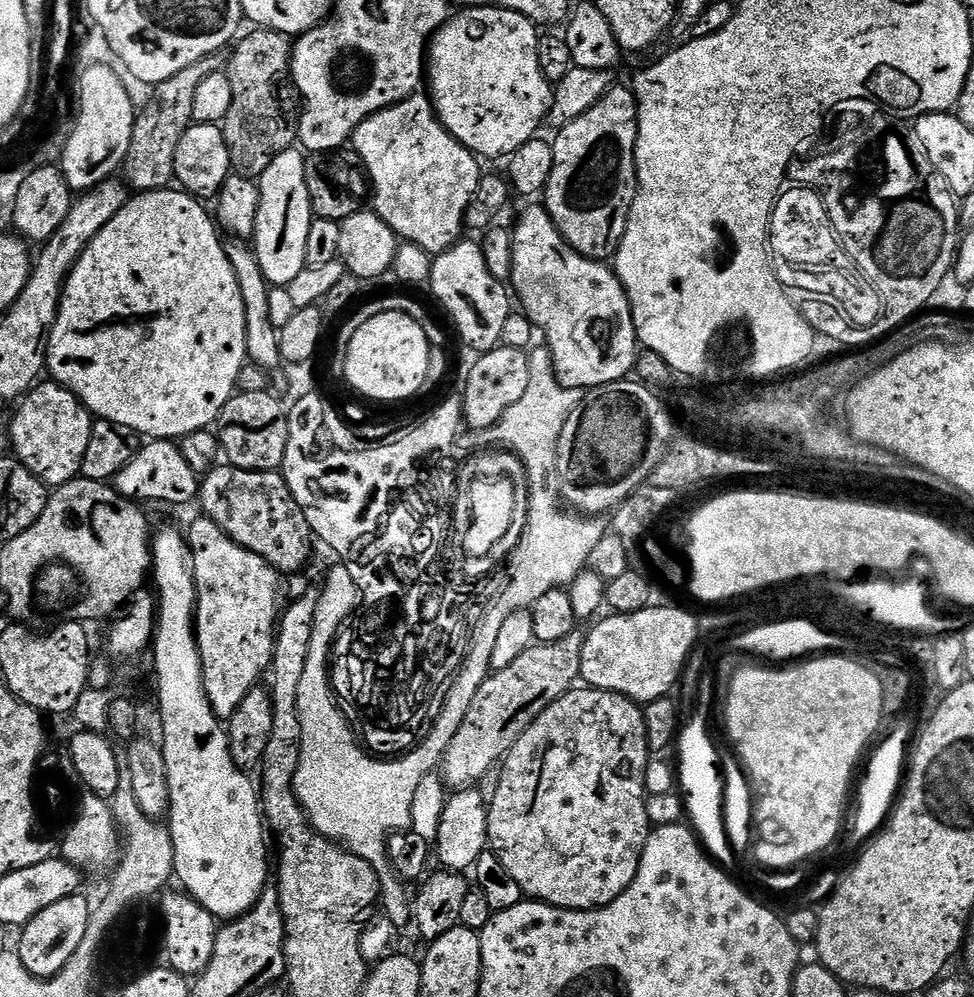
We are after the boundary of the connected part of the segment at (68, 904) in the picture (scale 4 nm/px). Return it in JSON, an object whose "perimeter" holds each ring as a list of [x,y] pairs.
{"perimeter":[[[84,894],[67,896],[62,898],[62,902],[54,902],[54,906],[46,906],[42,914],[38,914],[29,924],[23,925],[21,932],[24,933],[20,936],[18,953],[26,970],[42,980],[58,975],[81,945],[93,909],[91,903],[88,905]]]}

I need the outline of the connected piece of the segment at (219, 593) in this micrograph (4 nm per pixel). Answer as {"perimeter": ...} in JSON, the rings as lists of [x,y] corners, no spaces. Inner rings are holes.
{"perimeter":[[[199,519],[186,532],[196,571],[196,645],[200,647],[204,688],[212,710],[221,718],[230,718],[244,695],[261,683],[264,668],[273,667],[278,572],[257,553],[228,537],[213,520]]]}

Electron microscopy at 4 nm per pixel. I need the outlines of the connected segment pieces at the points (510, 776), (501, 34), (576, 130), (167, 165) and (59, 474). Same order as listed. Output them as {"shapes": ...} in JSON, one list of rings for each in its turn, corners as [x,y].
{"shapes":[[[[576,686],[564,696],[558,698],[550,707],[541,713],[514,742],[499,769],[500,781],[496,784],[496,793],[490,796],[488,804],[488,848],[500,859],[508,876],[525,892],[525,897],[542,904],[553,904],[555,908],[605,908],[614,898],[618,898],[634,882],[638,874],[638,866],[645,848],[648,847],[648,804],[644,784],[644,773],[648,768],[650,753],[648,735],[644,725],[644,708],[629,696],[617,692],[604,692],[600,688]]],[[[464,8],[460,13],[449,15],[430,41],[426,56],[430,63],[426,76],[432,79],[430,99],[435,115],[445,130],[459,144],[464,144],[477,157],[511,157],[513,152],[530,142],[541,130],[545,116],[552,104],[553,89],[536,88],[528,73],[528,62],[536,66],[540,62],[540,36],[537,25],[522,14],[505,8]]],[[[613,86],[592,109],[561,128],[552,144],[554,166],[542,193],[543,207],[552,215],[565,241],[569,245],[572,243],[575,251],[591,259],[607,261],[615,257],[620,249],[620,240],[624,237],[628,215],[636,197],[636,139],[639,129],[635,91],[631,87]]],[[[219,55],[208,56],[186,67],[185,70],[180,70],[166,82],[153,87],[154,101],[148,101],[145,108],[142,108],[137,115],[134,134],[131,136],[131,150],[128,151],[126,161],[129,180],[127,183],[133,189],[136,187],[137,193],[159,192],[173,183],[174,154],[177,153],[182,134],[189,124],[193,123],[192,112],[195,108],[197,91],[206,77],[221,71],[220,59]]],[[[55,382],[44,383],[37,383],[19,405],[20,413],[12,420],[12,448],[16,451],[13,452],[15,459],[27,466],[45,485],[59,486],[77,479],[82,458],[86,454],[86,446],[90,442],[94,417],[70,389]]]]}

